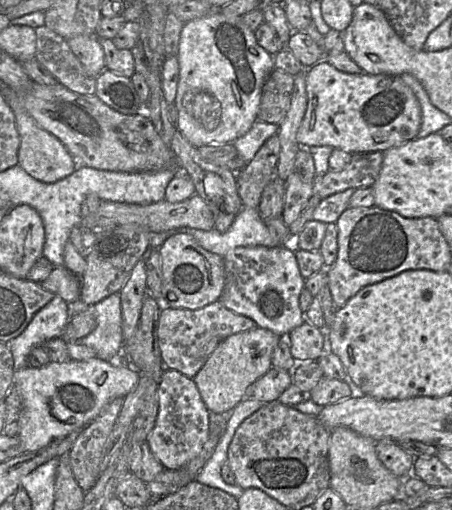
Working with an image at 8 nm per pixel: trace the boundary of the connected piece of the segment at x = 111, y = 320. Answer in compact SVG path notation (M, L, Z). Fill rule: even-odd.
M113 293L93 306L96 326L87 336L76 339L77 344L86 345L96 352L99 359L111 363L122 363L123 351L121 297Z

